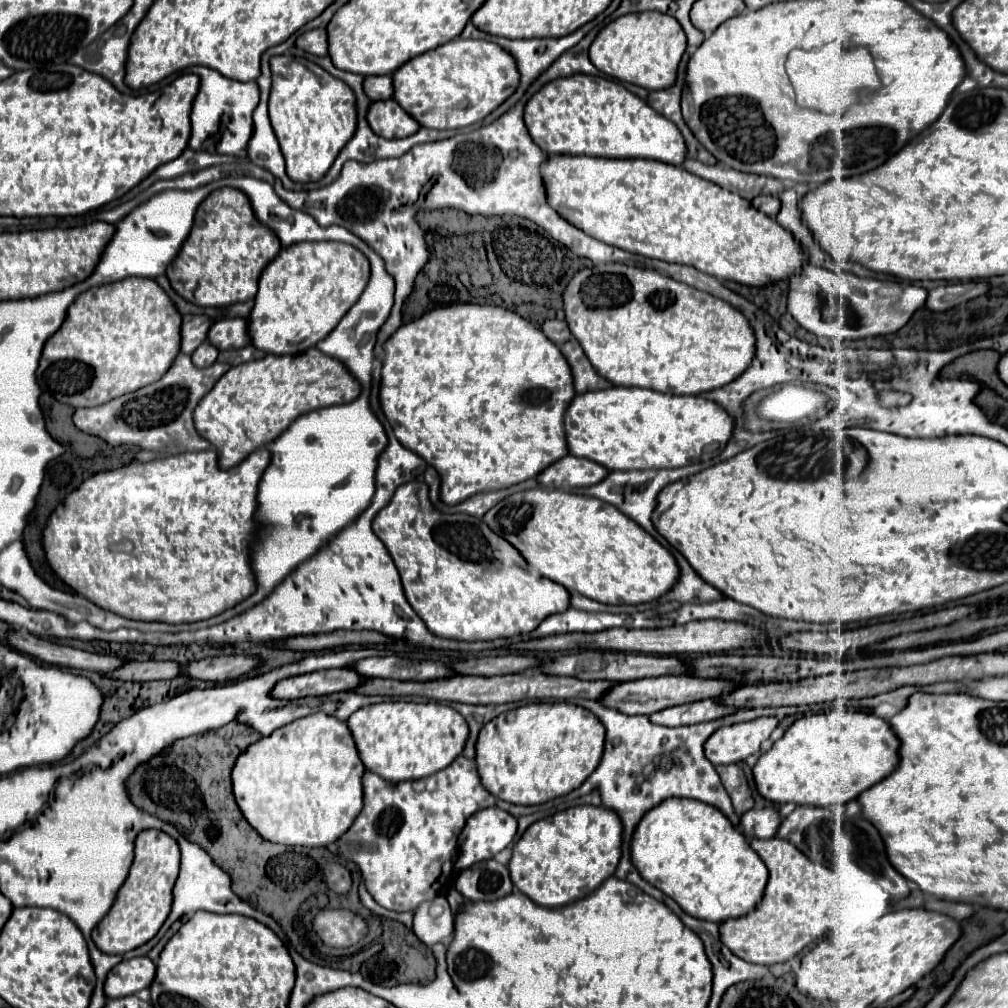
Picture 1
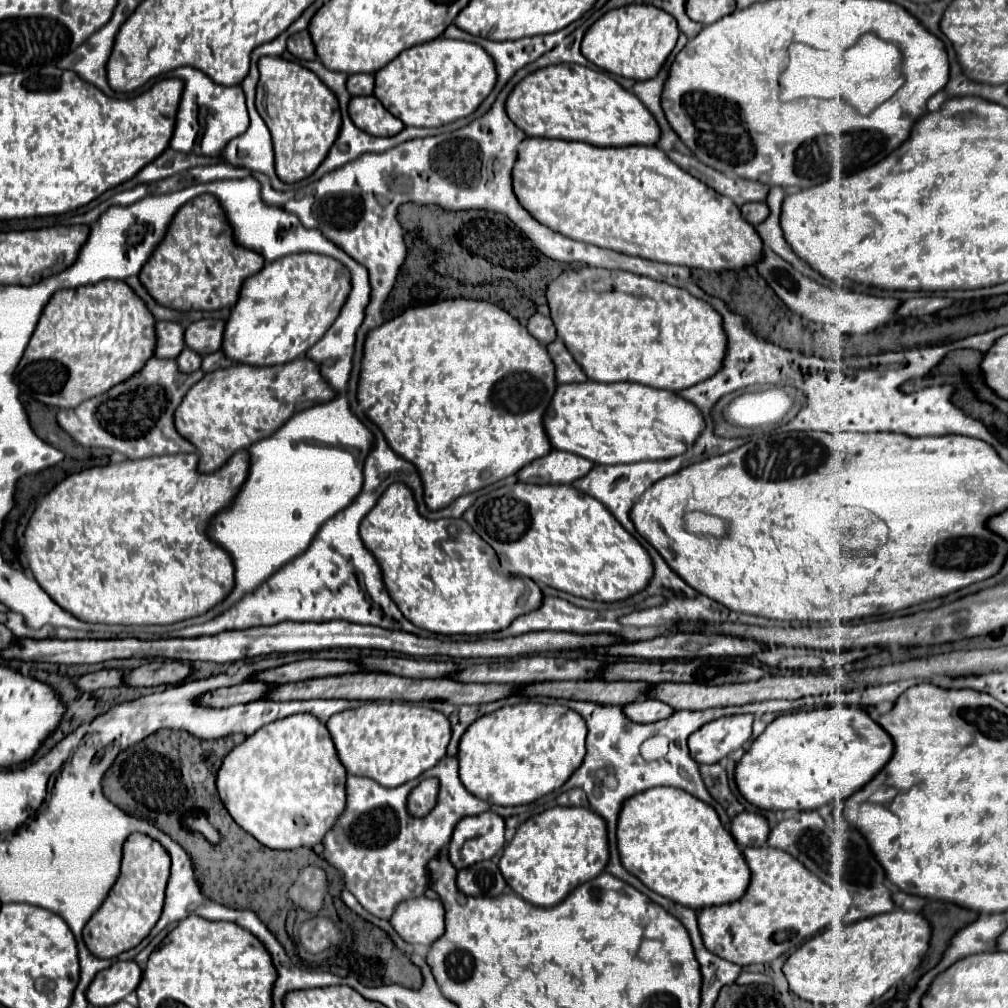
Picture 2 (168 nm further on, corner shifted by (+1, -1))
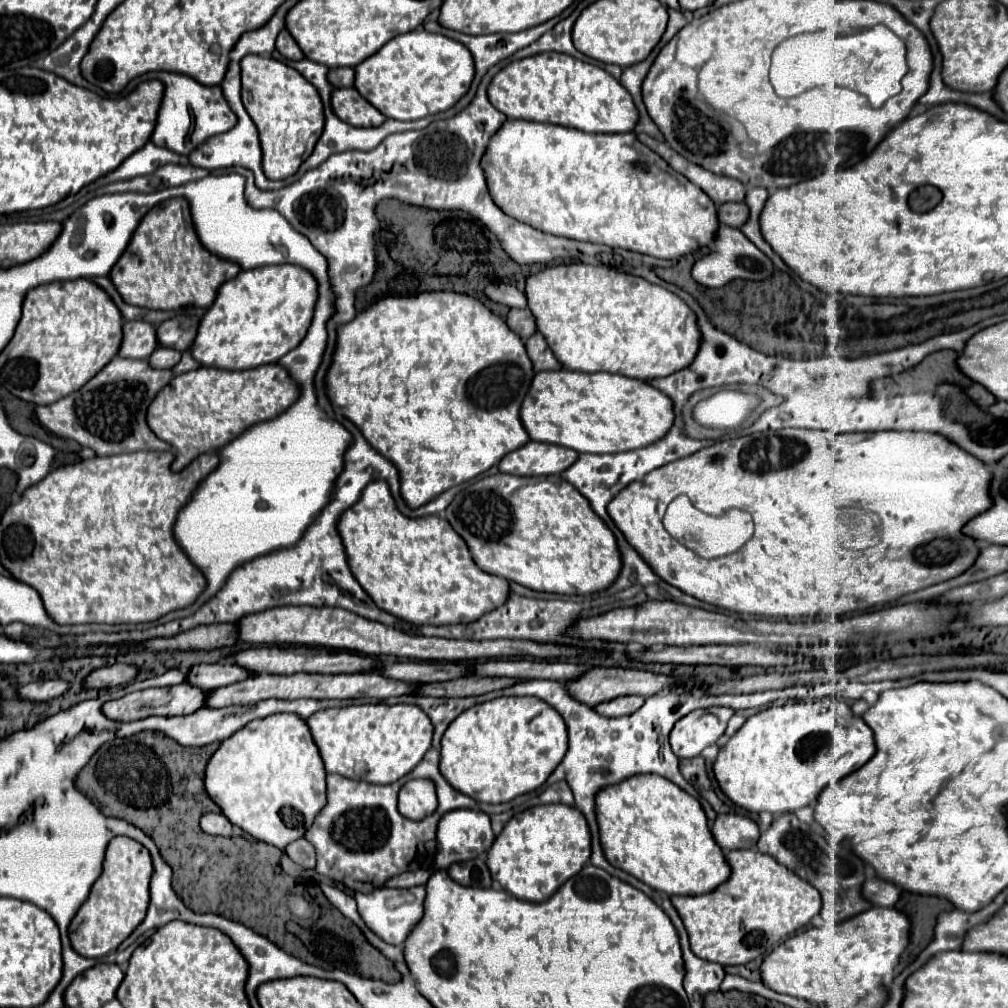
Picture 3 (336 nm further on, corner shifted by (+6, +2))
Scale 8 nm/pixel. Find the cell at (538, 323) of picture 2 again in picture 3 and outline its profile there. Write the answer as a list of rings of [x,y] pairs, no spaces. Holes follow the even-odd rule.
[[[510,309],[508,317],[506,317],[506,325],[510,327],[510,331],[514,331],[522,341],[526,341],[534,331],[536,331],[536,323],[532,319],[532,313],[528,309]]]

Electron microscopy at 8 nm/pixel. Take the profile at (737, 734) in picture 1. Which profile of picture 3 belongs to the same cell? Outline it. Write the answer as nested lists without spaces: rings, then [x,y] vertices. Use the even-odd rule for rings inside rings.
[[[728,707],[696,709],[682,719],[670,731],[670,747],[676,757],[698,757],[704,747],[714,745],[726,731],[728,719],[734,715]]]

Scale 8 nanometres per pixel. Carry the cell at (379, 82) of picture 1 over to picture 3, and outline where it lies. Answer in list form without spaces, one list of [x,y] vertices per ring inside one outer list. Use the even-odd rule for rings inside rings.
[[[350,67],[330,69],[328,81],[332,87],[350,87],[350,85],[354,85],[354,69],[350,69]]]

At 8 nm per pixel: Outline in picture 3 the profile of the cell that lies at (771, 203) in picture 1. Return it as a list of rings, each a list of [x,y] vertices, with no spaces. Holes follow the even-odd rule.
[[[722,203],[718,205],[718,219],[728,227],[742,227],[748,219],[746,203]]]

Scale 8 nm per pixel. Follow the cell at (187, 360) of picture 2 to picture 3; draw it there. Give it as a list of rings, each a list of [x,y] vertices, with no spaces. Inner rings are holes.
[[[156,347],[154,353],[148,357],[148,363],[150,363],[150,367],[154,367],[154,369],[172,369],[172,367],[180,361],[180,355],[182,355],[182,353],[174,351],[174,349]]]

